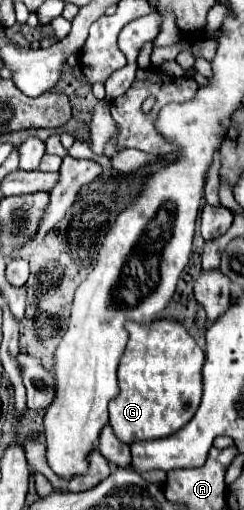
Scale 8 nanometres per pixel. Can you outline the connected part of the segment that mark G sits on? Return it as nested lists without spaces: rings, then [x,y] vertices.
[[[172,319],[144,327],[128,321],[128,345],[118,365],[120,395],[110,403],[110,425],[122,443],[164,439],[180,431],[196,413],[202,397],[204,351],[188,331]]]

